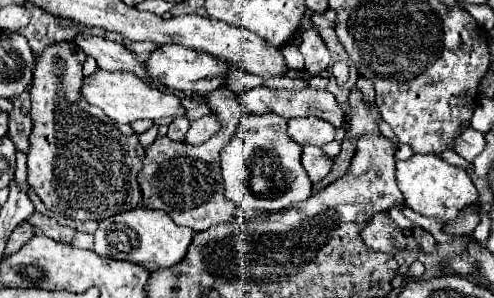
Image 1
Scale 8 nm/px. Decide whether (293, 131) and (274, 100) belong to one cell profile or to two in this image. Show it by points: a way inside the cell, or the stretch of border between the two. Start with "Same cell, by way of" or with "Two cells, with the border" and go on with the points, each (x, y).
Two cells, with the border (288, 121), (290, 121), (291, 119), (306, 119), (308, 116), (316, 116), (316, 118), (325, 120), (326, 122), (333, 124), (339, 131)

